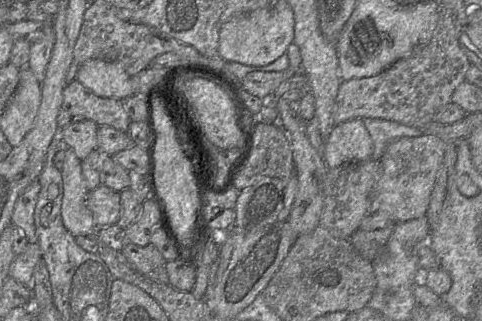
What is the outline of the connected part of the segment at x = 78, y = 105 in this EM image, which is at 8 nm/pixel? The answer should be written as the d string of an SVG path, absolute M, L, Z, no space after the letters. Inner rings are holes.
M74 80L63 91L57 125L59 129L63 129L82 120L93 121L98 126L108 125L127 133L131 123L122 100L99 97Z

